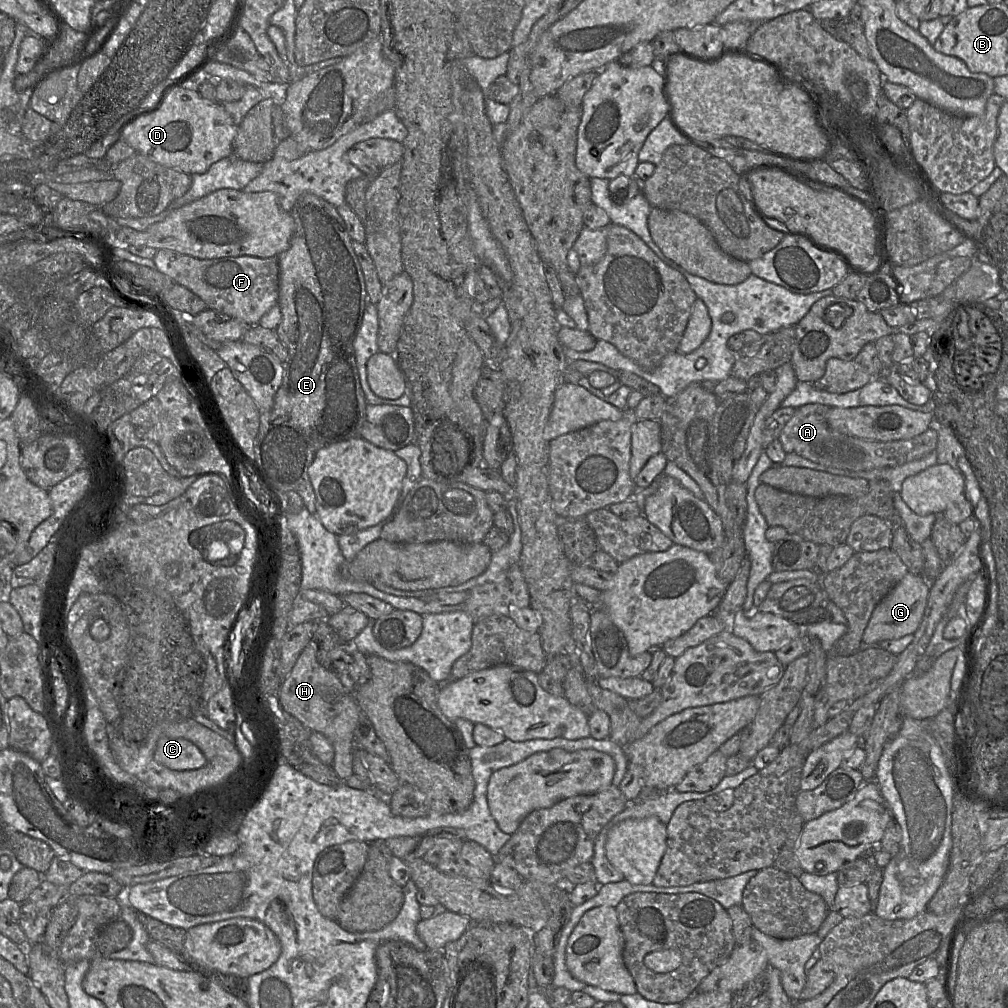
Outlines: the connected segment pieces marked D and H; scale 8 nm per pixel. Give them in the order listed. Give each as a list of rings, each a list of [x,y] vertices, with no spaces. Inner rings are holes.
[[[178,87],[169,93],[157,112],[125,125],[120,134],[135,152],[153,162],[197,175],[207,172],[213,163],[233,154],[237,132],[238,126],[222,103],[205,100],[192,88]]]
[[[311,640],[284,681],[279,693],[279,702],[285,712],[309,730],[323,734],[331,742],[335,752],[331,767],[339,779],[345,781],[353,775],[354,730],[361,709],[354,693],[342,685],[334,672],[321,666],[316,655],[316,645]]]

